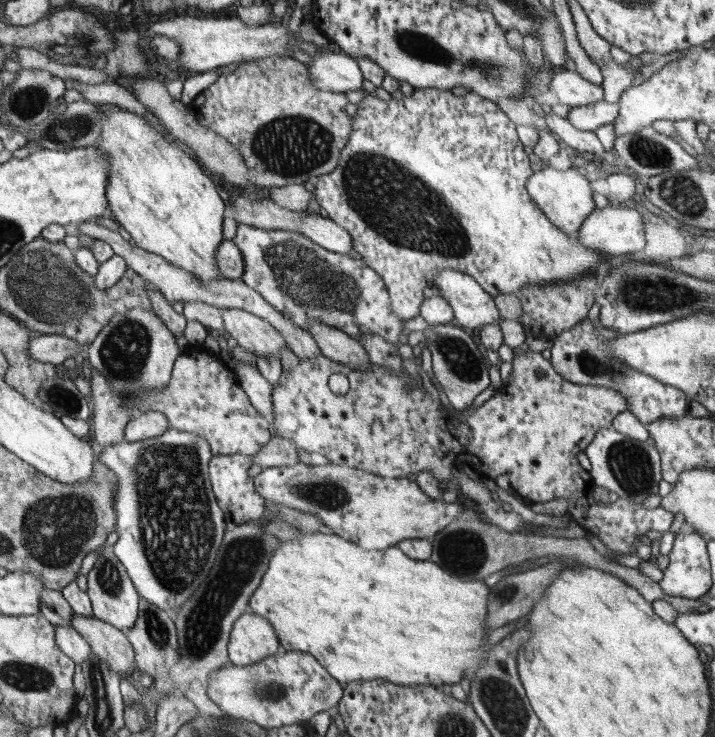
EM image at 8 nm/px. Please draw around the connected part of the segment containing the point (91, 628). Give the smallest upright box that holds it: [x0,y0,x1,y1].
[69,614,139,678]

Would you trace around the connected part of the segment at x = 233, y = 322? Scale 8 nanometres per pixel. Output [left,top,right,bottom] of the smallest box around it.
[221,308,289,358]

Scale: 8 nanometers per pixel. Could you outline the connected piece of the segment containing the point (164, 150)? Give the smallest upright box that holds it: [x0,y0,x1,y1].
[93,104,225,284]

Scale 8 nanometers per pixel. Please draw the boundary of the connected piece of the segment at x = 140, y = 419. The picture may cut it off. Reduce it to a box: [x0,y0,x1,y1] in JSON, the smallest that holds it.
[125,412,169,442]

